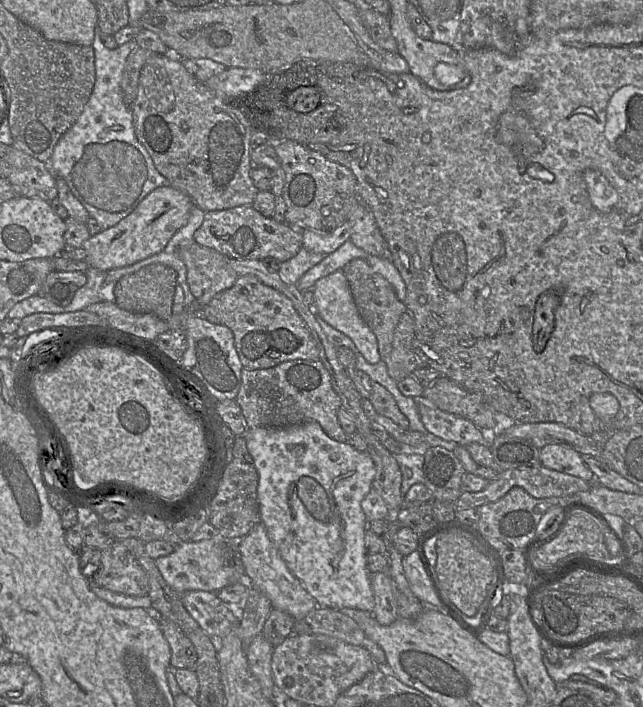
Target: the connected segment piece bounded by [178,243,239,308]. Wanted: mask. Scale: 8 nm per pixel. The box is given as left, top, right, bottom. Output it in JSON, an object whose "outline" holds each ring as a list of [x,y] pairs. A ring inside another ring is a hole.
{"outline":[[[197,243],[181,245],[178,257],[187,269],[187,283],[199,308],[218,293],[231,288],[237,278],[228,257]]]}

